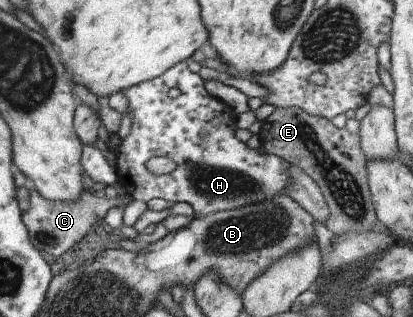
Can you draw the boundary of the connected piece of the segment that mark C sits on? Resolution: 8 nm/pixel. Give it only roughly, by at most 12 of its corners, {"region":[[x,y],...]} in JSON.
{"region":[[26,183],[22,223],[34,249],[58,257],[128,195],[46,201]]}

